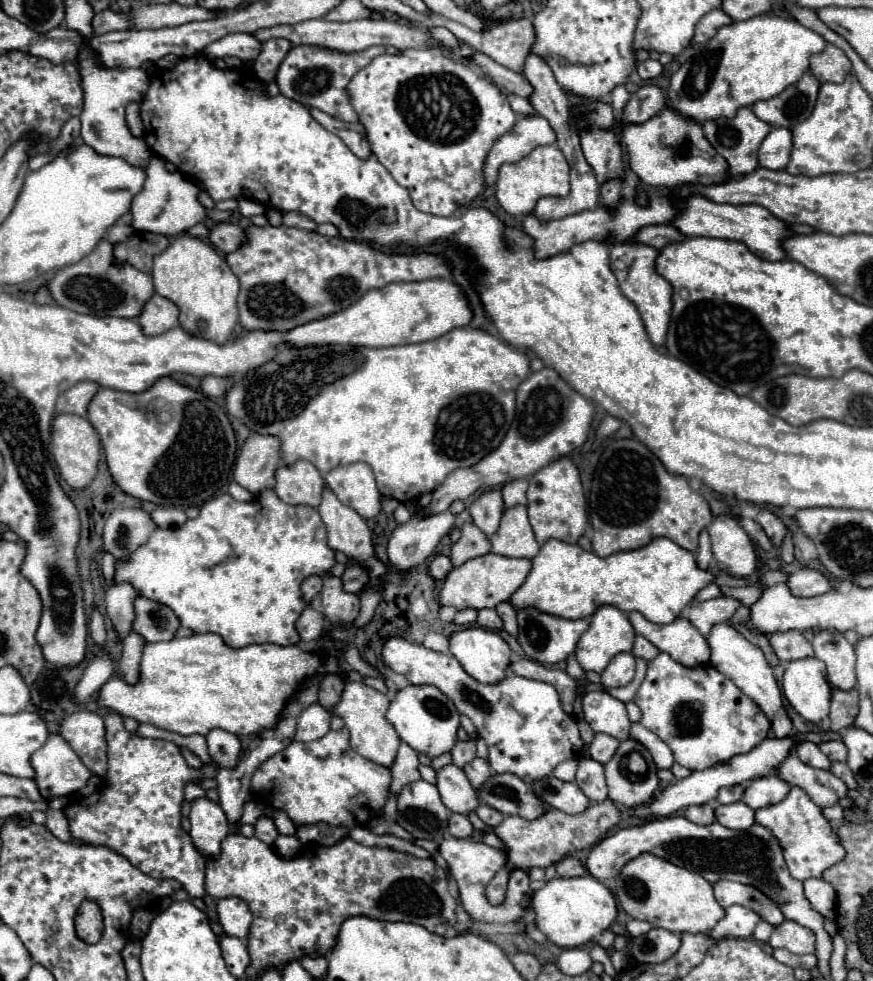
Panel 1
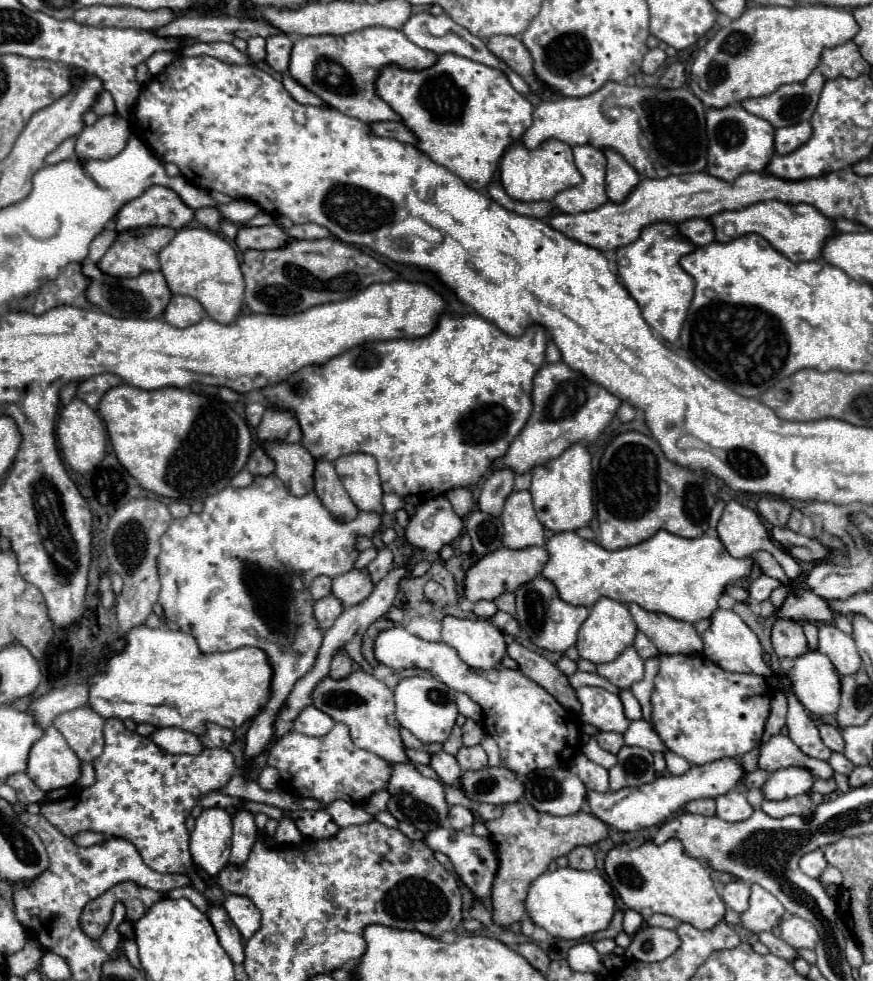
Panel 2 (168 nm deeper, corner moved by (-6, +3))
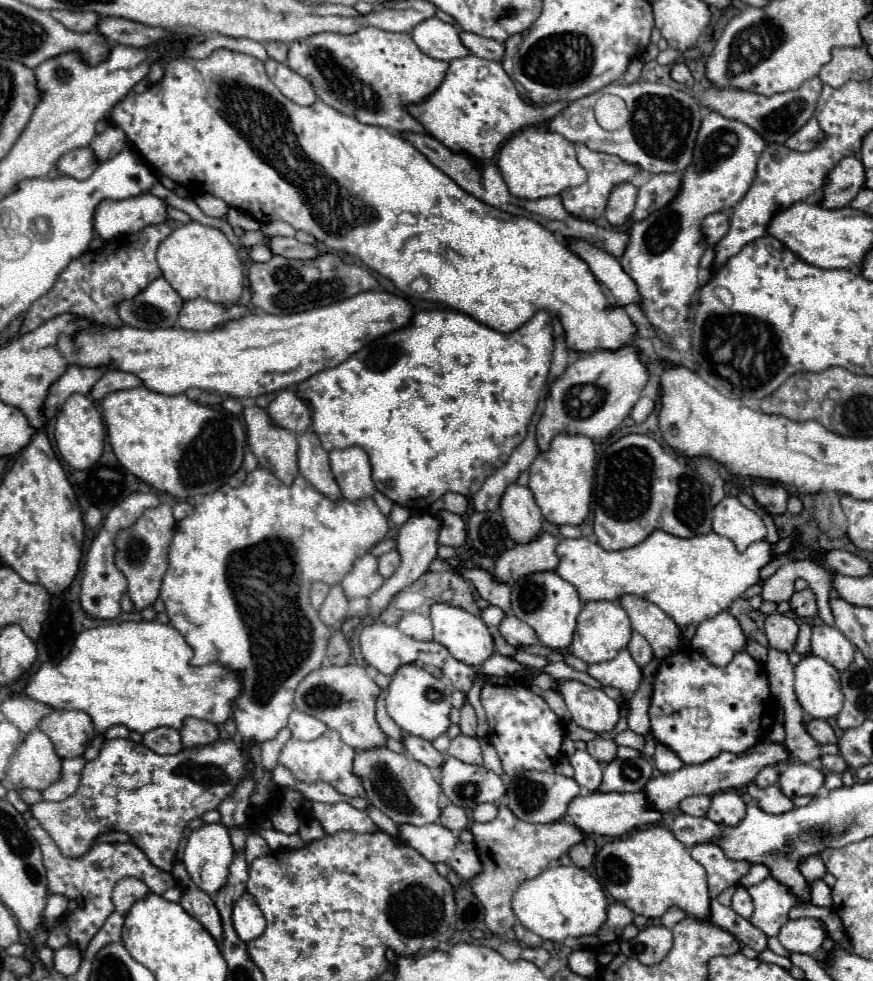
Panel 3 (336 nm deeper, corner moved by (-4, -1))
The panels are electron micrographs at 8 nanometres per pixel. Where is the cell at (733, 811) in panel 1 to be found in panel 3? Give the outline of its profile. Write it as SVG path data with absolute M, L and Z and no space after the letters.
M720 791L712 795L710 809L706 813L718 825L738 825L746 815L746 803L736 791Z

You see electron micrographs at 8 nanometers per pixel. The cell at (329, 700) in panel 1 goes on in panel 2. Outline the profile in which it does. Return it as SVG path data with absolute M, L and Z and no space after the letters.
M338 651L330 665L330 677L332 679L346 679L352 673L352 661L344 651Z

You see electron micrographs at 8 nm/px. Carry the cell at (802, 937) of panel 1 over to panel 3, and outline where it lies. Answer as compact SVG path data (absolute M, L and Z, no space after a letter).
M794 919L782 925L778 939L790 953L816 955L822 949L826 933L820 919Z

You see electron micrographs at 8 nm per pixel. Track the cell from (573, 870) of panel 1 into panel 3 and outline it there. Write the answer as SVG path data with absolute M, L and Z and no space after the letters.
M586 837L582 843L574 845L568 855L570 855L570 859L572 859L574 865L578 865L578 867L588 867L588 865L592 863L592 859L594 859L594 851L596 851L594 839L592 839L592 837Z

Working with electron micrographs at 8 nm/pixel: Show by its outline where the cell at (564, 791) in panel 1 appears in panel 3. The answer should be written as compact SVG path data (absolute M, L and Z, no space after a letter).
M524 771L522 775L516 775L510 779L506 787L506 805L522 821L554 823L566 817L566 807L578 793L580 793L580 787L570 777L544 773L544 771Z

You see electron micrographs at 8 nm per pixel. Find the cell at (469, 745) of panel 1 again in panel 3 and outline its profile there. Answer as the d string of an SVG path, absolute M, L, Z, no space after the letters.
M468 699L460 707L460 729L464 735L476 735L476 713Z

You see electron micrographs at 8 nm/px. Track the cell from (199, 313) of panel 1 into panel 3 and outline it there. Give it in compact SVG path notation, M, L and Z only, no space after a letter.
M190 221L186 225L176 227L160 243L156 251L156 259L162 269L162 277L178 291L182 299L204 297L214 303L232 305L242 295L244 289L242 263L238 259L234 245L216 227L208 227L198 221Z

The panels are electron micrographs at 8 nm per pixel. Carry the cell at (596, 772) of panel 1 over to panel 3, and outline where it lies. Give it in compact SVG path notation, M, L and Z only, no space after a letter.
M576 751L570 757L570 763L574 767L574 779L580 787L588 791L596 791L602 781L602 767L586 753L586 751Z

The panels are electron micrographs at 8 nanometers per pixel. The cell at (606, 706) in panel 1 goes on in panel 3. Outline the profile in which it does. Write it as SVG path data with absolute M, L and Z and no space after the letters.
M560 679L556 691L564 697L572 721L580 727L594 733L612 731L616 727L620 707L604 693L604 689L594 689L572 679Z

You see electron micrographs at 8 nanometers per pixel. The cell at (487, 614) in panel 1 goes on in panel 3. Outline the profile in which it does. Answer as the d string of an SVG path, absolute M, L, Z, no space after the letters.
M510 615L506 617L502 623L500 623L500 633L502 637L516 649L520 647L528 647L528 645L534 645L538 641L534 629L530 625L526 625L524 621L520 621L518 617Z

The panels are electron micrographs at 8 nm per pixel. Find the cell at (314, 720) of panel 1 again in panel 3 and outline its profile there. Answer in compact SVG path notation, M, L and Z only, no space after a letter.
M294 711L288 719L288 729L292 731L292 735L296 739L312 741L312 739L320 737L328 727L320 719L314 719L312 715L306 715L302 711Z

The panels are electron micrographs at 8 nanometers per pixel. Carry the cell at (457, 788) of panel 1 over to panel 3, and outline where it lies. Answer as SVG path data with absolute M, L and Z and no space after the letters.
M404 735L402 745L406 747L406 753L408 753L412 759L424 763L426 767L438 769L438 767L442 765L442 759L444 759L444 757L442 757L442 753L438 753L438 751L432 747L430 741L426 741L426 739L422 739L422 737L414 737L414 735Z

